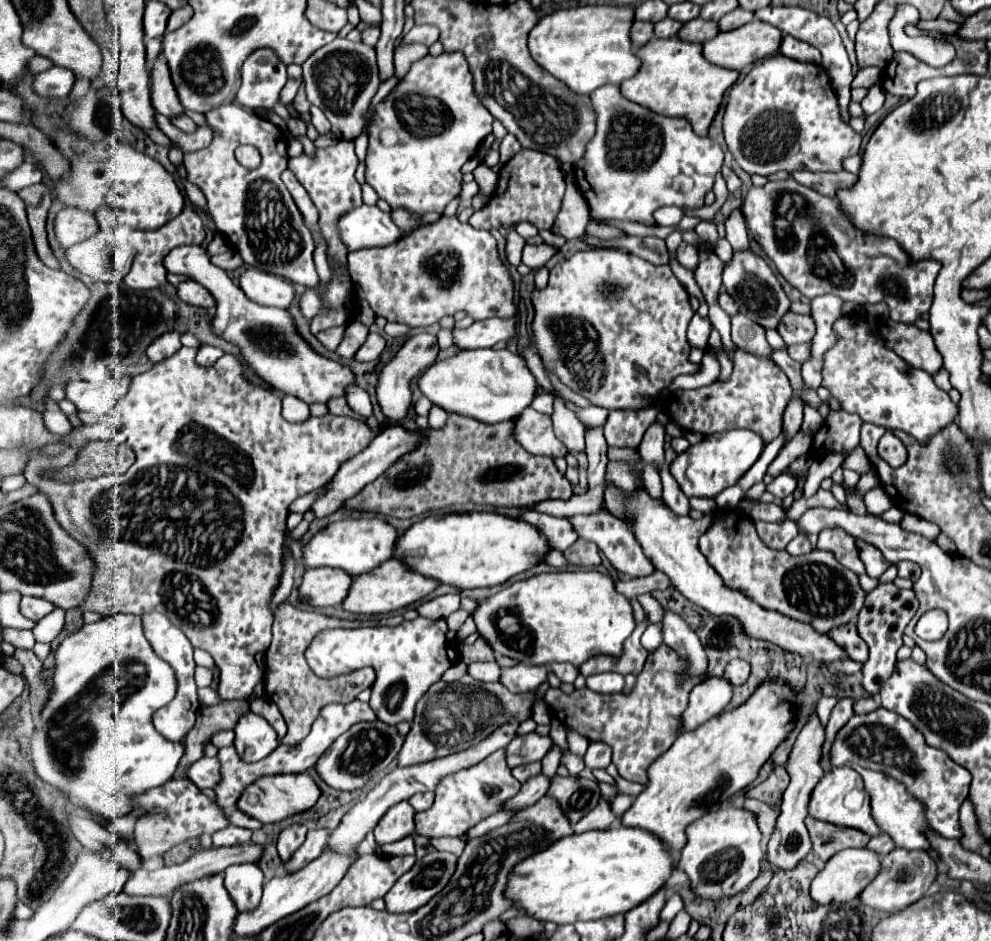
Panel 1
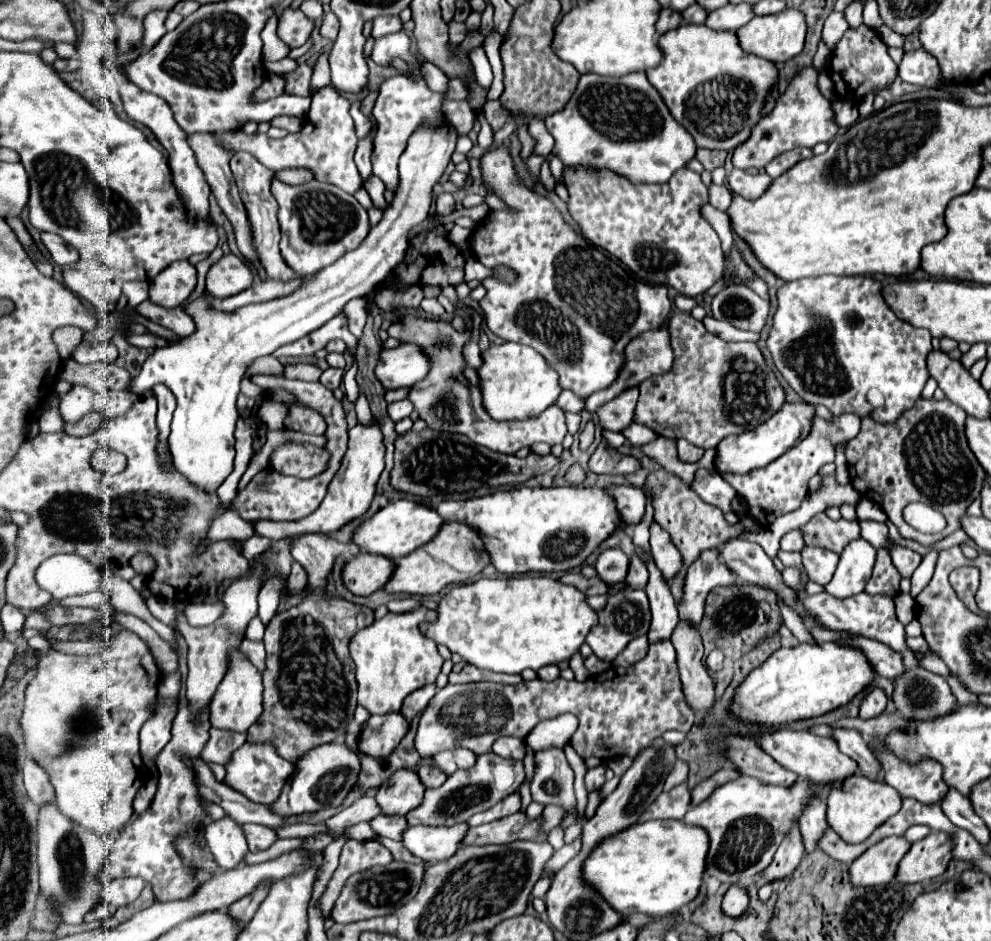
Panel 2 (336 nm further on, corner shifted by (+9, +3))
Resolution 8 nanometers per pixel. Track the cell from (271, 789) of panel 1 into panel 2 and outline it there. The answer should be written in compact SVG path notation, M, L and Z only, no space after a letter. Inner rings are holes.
M342 742L322 744L312 750L308 750L296 764L292 780L282 788L278 800L270 806L272 812L278 816L296 816L304 812L316 812L326 810L330 806L340 806L346 798L348 790L356 782L356 774L360 770L358 754L354 754L350 748L346 748Z

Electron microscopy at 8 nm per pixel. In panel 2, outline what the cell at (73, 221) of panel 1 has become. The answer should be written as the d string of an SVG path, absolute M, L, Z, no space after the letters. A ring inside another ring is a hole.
M44 232L42 234L42 242L44 246L48 248L48 252L52 254L52 260L60 266L72 266L76 260L78 260L78 252L76 248L68 246L58 234L50 234L50 232Z

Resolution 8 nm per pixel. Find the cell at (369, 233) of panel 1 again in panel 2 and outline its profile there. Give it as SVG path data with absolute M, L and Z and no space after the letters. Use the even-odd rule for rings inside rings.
M274 180L272 194L280 206L280 250L284 254L286 264L294 268L298 276L308 276L336 262L344 252L356 248L360 240L364 240L364 236L370 232L368 212L358 204L352 194L346 194L332 184L310 180L300 188L292 188Z

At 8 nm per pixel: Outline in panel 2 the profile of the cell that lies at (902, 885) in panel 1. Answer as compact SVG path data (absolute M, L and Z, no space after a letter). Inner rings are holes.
M930 832L924 840L914 842L900 860L894 880L902 884L916 884L942 876L952 854L952 842L942 832Z

